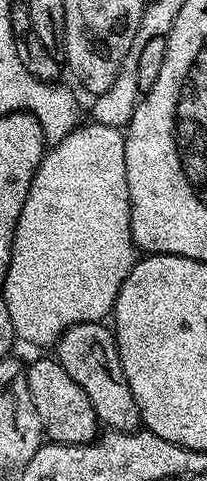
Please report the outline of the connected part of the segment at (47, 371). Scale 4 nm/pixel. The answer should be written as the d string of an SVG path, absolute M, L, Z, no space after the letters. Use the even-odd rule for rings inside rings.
M56 357L37 358L28 363L25 371L27 388L31 388L31 400L39 411L39 420L45 429L45 438L50 442L65 442L68 446L87 444L98 437L99 423L87 392L67 376L67 372L58 364Z

